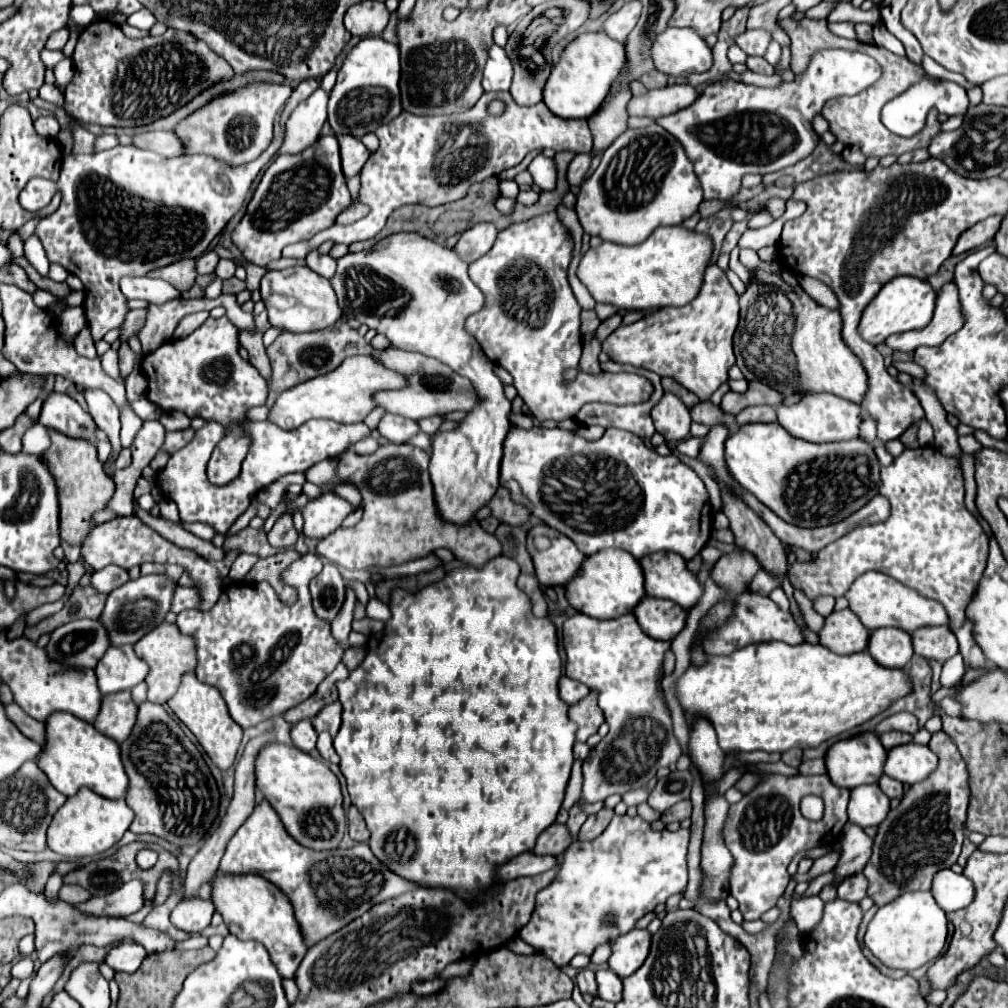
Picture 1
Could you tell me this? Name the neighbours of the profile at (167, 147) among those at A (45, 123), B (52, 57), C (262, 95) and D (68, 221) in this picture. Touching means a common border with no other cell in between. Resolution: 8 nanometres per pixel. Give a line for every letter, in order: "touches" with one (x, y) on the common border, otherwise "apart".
A: apart
B: apart
C: touches (183, 140)
D: touches (158, 153)

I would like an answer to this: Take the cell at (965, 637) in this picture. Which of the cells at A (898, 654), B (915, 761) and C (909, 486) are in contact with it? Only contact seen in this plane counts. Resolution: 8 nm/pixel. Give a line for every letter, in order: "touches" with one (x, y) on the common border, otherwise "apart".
A: apart
B: apart
C: touches (961, 623)

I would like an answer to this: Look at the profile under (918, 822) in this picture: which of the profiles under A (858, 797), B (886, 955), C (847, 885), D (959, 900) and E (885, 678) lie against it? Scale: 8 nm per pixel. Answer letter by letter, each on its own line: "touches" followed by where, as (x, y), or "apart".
A: touches (885, 817)
B: touches (903, 893)
C: touches (868, 881)
D: touches (936, 874)
E: apart

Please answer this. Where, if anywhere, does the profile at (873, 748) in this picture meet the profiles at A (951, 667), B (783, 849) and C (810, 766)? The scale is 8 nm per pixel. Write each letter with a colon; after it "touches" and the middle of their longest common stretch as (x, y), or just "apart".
A: apart
B: touches (835, 782)
C: touches (825, 765)

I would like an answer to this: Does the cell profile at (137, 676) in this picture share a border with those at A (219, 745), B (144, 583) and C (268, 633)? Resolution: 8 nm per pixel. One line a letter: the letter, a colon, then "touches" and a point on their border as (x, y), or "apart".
A: apart
B: touches (121, 645)
C: apart

